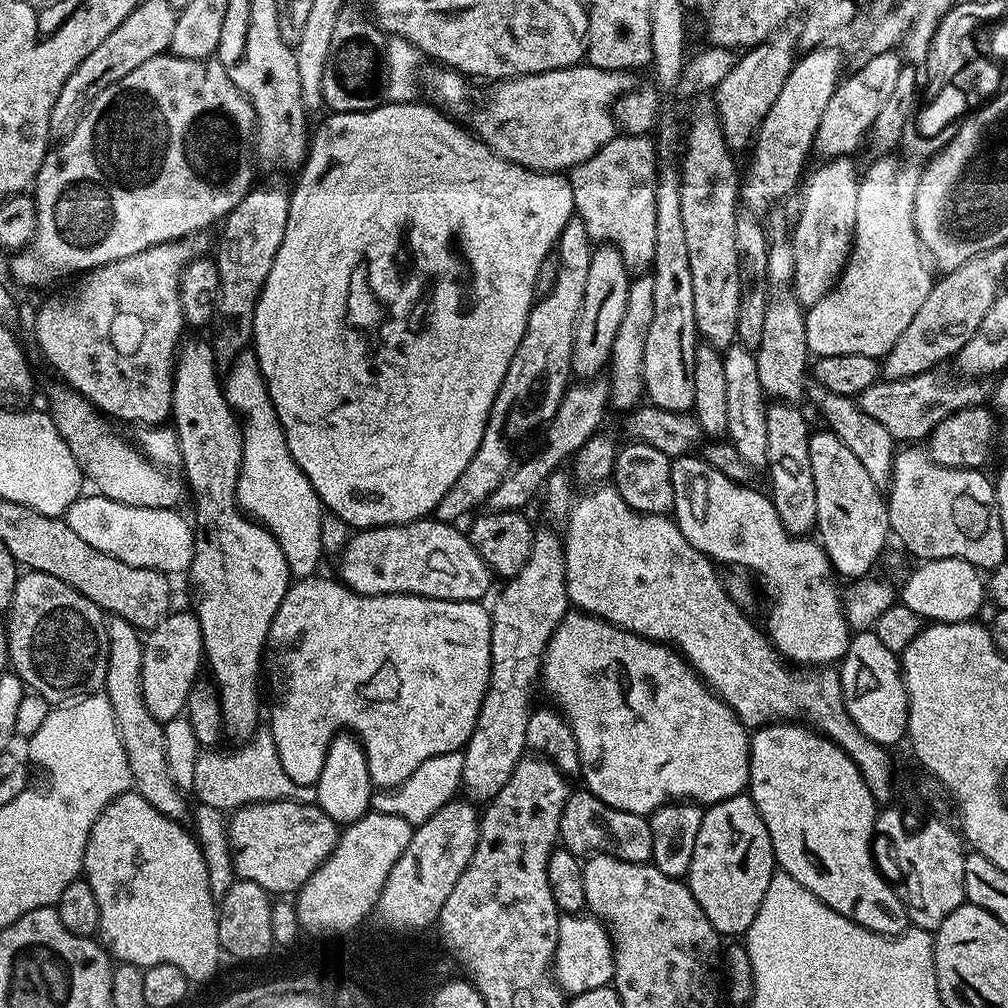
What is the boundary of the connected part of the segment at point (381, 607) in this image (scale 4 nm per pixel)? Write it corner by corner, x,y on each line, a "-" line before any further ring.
323,574
297,579
289,587
286,598
282,598
282,606
278,606
278,614
274,614
274,622
268,631
266,645
266,684
268,680
269,686
272,687
270,731
284,773
297,786
315,785
322,774
322,766
328,757
328,747
332,745
332,737
341,730
351,730
358,737
366,754
368,773
372,783
380,790
394,790
399,784
406,782
406,778
410,778
410,774
414,774
414,770
418,770
418,766
422,766
426,758
461,751
476,728
476,719
488,689
488,679
492,669
490,666
491,629
492,618
489,609
483,603
474,600
435,600
425,596
406,594
361,596
359,592
352,591
339,579
327,580

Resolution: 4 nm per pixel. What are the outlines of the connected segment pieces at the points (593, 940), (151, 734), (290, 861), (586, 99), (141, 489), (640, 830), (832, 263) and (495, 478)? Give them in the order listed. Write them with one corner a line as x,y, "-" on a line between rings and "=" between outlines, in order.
591,914
561,915
558,922
558,946
551,973
569,997
586,994
586,990
609,987
613,983
614,954
612,937
607,927
=
112,616
107,621
107,628
109,661
106,662
106,678
102,692
110,702
110,710
114,710
135,791
139,792
142,798
146,798
146,802
150,802
150,806
154,806
158,814
166,814
166,818
171,820
187,821
190,804
188,806
188,796
175,784
168,768
164,724
156,720
154,714
150,714
142,694
144,640
138,629
120,616
=
299,799
271,800
265,804
248,804
235,809
227,821
228,838
232,845
235,875
242,880
258,882
270,894
296,894
334,850
338,826
315,803
299,804
=
581,62
575,68
559,68
549,72
535,72
529,76
513,76
491,85
492,93
480,108
474,132
494,154
510,164
529,168
534,172
567,173
586,162
606,142
617,135
618,125
610,109
625,92
632,90
634,81
624,70
593,68
=
59,386
49,394
48,400
52,403
50,407
50,415
54,426
58,430
58,434
66,442
66,446
70,446
70,453
74,454
74,458
78,462
83,475
90,481
97,493
106,498
110,498
114,502
122,502
126,506
148,506
150,508
174,508
179,509
180,503
186,500
186,484
179,475
173,474
171,471
165,470
161,465
152,463
143,452
132,448
111,428
109,417
103,412
96,411
92,403
82,394
78,394
74,389
67,386
=
587,790
573,791
569,795
560,819
559,843
581,858
593,854
613,856
631,864
646,864
651,861
654,838
650,834
648,816
636,816
602,803
=
848,158
824,160
803,177
800,217
796,220
796,229
790,233
796,259
790,287
802,306
817,304
835,288
852,253
858,218
858,168
856,172
852,162
=
578,218
568,220
554,249
559,257
554,288
550,294
533,303
526,322
526,334
522,334
522,342
518,342
518,350
514,350
514,358
510,358
510,366
506,370
506,378
502,378
502,386
498,386
494,406
490,406
480,448
474,458
470,458
470,466
466,466
462,478
458,478
458,482
446,490
442,502
436,504
435,519
460,522
467,512
475,513
475,508
487,502
502,478
512,471
512,443
519,436
526,435
535,424
543,425
551,420
558,410
572,376
574,330
586,298
586,277
593,247
593,241
584,233
584,223

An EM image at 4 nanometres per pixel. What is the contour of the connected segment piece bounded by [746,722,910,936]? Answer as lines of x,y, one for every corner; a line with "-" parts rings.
777,722
755,729
748,742
748,786
746,792
752,797
754,806
758,806
758,810
762,814
762,822
766,822
766,830
770,834
770,842
776,855
779,871
790,874
790,878
794,878
794,882
806,886
806,890
810,890
810,894
814,894
823,904
830,906
838,914
850,918
866,930
877,932
880,936
901,936
902,933
908,931
910,921
906,915
906,904
901,893
899,891
896,893
884,881
883,874
876,869
876,864
872,861
872,836
874,837
876,832
878,801
873,798
871,790
866,786
858,766
854,766
852,759
836,743
829,740
827,736
820,735
811,727
801,726
796,722

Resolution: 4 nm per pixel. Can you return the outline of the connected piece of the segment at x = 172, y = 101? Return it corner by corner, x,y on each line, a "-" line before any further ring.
165,54
150,58
150,62
142,62
138,70
126,74
114,86
106,86
102,94
98,94
84,116
78,122
78,130
70,138
66,138
57,150
49,151
43,166
38,170
34,181
34,199
36,201
36,232
30,237
27,248
21,248
12,260
12,276
24,288
40,288
59,276
68,276
71,272
87,273
103,264
109,264
122,258
130,258
130,254
138,254
142,250
150,250
150,246
165,244
171,240
183,240
185,236
203,233
204,228
211,224
219,225
224,217
229,216
242,202
247,192
252,191
258,169
258,161
254,155
254,141
256,139
256,115
252,103
247,96
230,82
230,74
220,64
219,59
191,60
181,56

